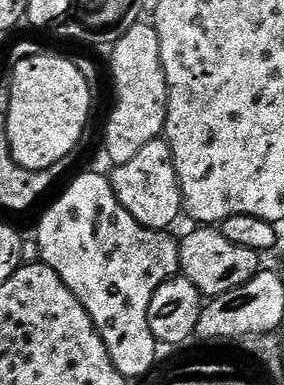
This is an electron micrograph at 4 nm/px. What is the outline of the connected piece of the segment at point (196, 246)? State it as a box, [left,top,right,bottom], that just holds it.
[180,228,262,300]

